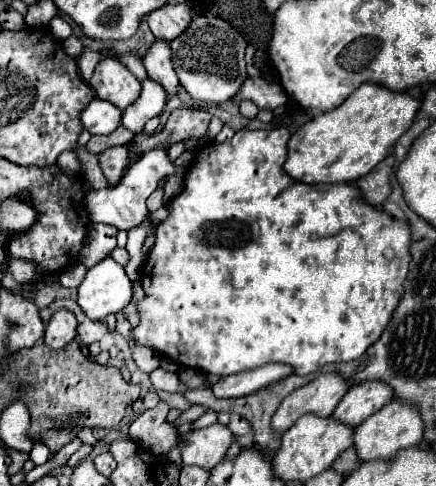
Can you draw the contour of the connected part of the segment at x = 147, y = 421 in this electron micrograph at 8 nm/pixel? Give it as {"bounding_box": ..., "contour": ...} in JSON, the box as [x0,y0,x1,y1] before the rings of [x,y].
{"bounding_box":[129,401,177,455],"contour":[[[159,401],[153,409],[147,409],[131,423],[129,437],[147,451],[159,455],[167,453],[177,441],[177,429],[167,423],[167,413],[169,405],[165,401]]]}

